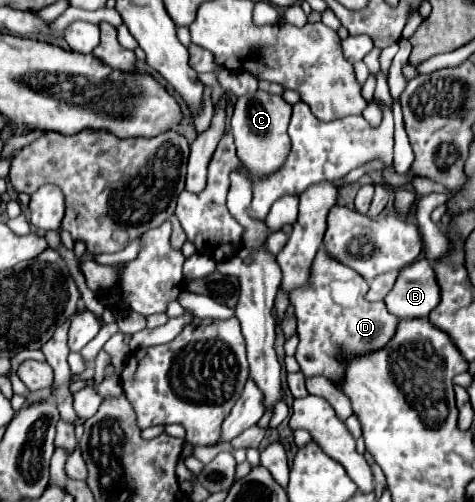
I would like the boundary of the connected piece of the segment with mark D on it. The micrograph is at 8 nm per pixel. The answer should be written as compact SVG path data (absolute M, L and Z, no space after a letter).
M323 245L309 269L309 281L291 291L289 299L297 317L297 363L305 377L323 375L333 385L339 385L345 373L345 357L367 355L383 349L395 335L399 317L387 311L385 303L369 303L365 299L369 285L353 269L331 257Z

